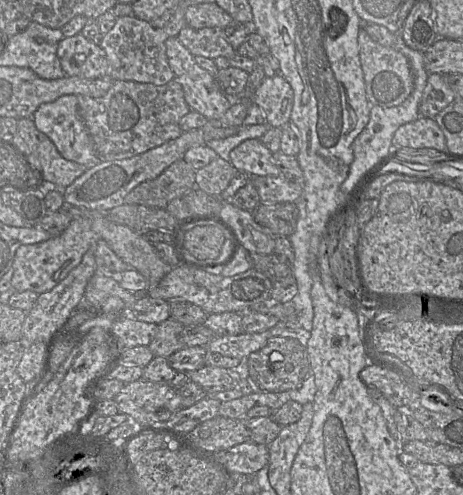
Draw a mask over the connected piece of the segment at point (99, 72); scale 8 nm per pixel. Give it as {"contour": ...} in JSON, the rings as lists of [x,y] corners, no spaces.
{"contour":[[[82,33],[63,37],[58,44],[57,57],[66,76],[87,79],[107,78],[109,62],[103,48]]]}

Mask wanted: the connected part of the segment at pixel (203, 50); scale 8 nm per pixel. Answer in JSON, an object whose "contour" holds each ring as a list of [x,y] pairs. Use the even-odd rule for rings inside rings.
{"contour":[[[186,25],[177,37],[193,56],[211,59],[225,57],[230,60],[237,54],[237,51],[227,41],[225,29],[222,28],[195,29]]]}

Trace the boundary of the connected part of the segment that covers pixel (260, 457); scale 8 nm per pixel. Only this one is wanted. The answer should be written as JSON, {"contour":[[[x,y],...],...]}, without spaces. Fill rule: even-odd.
{"contour":[[[247,441],[211,454],[227,473],[255,475],[269,463],[268,445]]]}

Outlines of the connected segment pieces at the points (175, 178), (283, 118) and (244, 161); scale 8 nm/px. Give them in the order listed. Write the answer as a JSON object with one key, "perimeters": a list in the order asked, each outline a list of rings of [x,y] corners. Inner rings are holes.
{"perimeters":[[[[180,159],[157,178],[135,187],[125,197],[125,203],[166,209],[172,200],[182,198],[196,187],[196,172],[184,159]]],[[[280,73],[266,77],[254,92],[252,101],[262,109],[269,127],[281,128],[290,122],[293,90]]],[[[247,139],[230,152],[230,160],[237,171],[251,177],[281,176],[274,154],[260,139]]]]}

